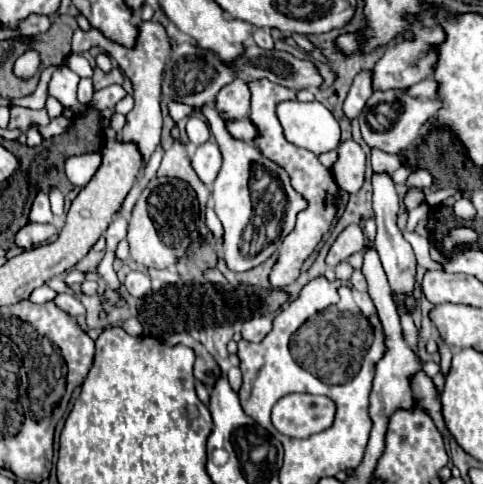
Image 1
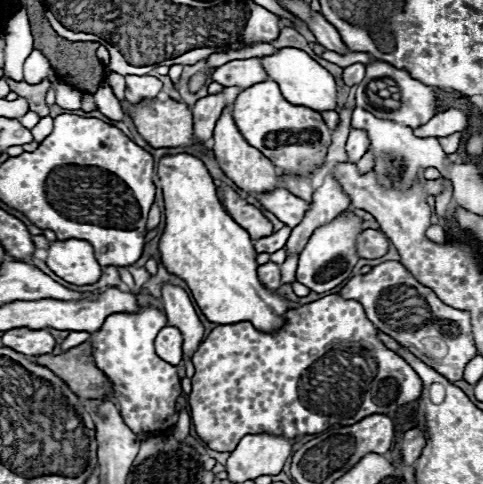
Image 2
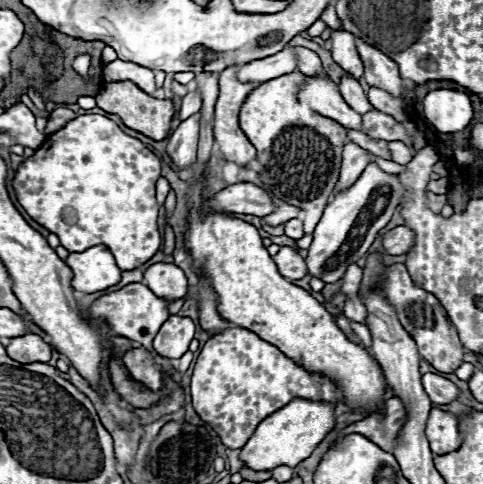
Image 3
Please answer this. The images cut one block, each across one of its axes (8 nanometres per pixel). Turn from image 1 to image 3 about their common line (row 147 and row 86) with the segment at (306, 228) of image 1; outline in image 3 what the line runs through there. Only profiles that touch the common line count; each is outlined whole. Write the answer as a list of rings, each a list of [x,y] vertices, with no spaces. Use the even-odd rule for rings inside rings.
[[[296,70],[254,88],[240,108],[240,128],[258,150],[258,162],[264,166],[260,176],[266,190],[274,198],[302,208],[306,212],[304,234],[312,234],[340,174],[346,130],[296,100],[298,86],[304,78]]]

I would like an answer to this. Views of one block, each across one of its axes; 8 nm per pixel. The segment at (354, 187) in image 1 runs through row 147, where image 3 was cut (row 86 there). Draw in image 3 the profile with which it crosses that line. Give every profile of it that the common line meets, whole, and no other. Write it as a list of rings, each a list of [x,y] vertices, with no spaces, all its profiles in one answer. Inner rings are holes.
[[[350,74],[338,84],[338,88],[340,88],[340,94],[344,96],[346,104],[348,104],[352,110],[356,110],[356,112],[360,112],[360,114],[372,110],[372,106],[370,106],[370,102],[368,102],[366,94],[362,92],[358,80],[352,78]]]

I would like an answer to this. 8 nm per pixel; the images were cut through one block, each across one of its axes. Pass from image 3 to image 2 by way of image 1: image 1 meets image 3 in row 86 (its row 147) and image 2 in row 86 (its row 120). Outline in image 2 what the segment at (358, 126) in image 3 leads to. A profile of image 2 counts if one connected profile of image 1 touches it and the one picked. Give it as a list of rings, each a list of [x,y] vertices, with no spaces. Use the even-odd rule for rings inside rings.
[[[280,48],[276,54],[272,56],[264,56],[260,58],[268,78],[278,82],[284,98],[290,104],[296,106],[306,106],[312,108],[316,112],[326,112],[326,110],[336,110],[336,98],[338,98],[338,90],[336,90],[336,82],[334,76],[322,68],[316,60],[312,60],[304,50],[298,48]]]

